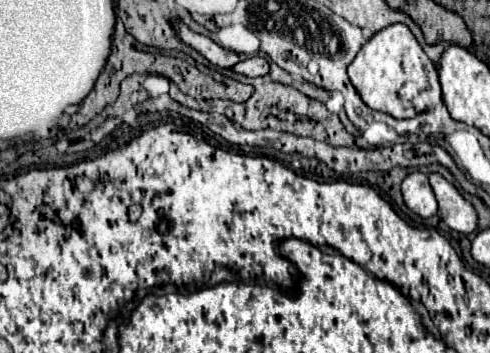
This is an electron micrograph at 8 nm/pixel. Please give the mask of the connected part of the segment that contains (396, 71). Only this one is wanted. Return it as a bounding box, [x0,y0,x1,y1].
[349,24,441,118]

